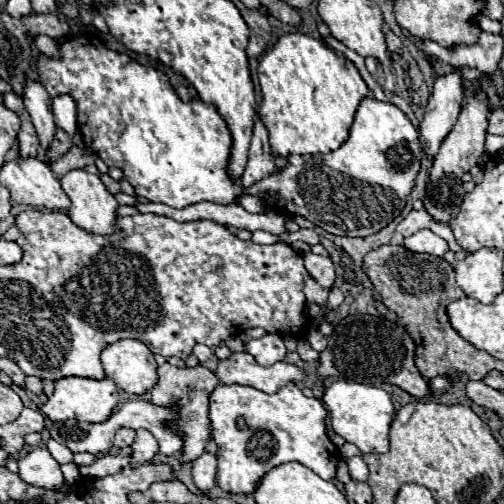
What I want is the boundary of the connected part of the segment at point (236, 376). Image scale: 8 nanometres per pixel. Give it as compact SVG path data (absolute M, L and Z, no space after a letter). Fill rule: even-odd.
M232 353L230 359L220 361L216 375L220 383L250 385L264 393L276 393L288 383L300 383L306 379L306 371L298 365L282 361L270 367L262 367L248 353Z

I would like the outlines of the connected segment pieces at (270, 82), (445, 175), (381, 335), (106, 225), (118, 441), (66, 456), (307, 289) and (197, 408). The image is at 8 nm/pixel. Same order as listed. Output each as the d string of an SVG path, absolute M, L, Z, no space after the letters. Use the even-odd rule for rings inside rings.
M288 33L278 39L278 43L260 59L258 65L258 81L260 81L260 105L258 117L268 129L270 151L280 157L288 155L314 155L314 153L330 153L338 149L346 139L350 125L354 121L354 113L360 101L368 95L368 87L360 77L354 63L340 59L332 49L328 49L322 41L316 41L310 35Z
M484 93L474 95L474 99L470 99L462 107L456 125L448 133L448 139L444 139L444 143L440 145L440 151L436 153L436 159L432 161L430 183L426 185L426 197L424 197L424 209L432 215L434 221L450 223L458 215L460 203L466 195L466 191L462 187L462 175L468 173L478 163L478 159L486 153L484 139L486 139L488 115L490 115L490 111L486 107L486 95Z
M348 315L334 325L334 333L328 337L328 347L320 353L318 377L338 377L364 385L392 383L410 393L412 397L424 399L430 395L430 387L414 365L414 349L414 341L400 325L384 317Z
M82 169L68 171L62 179L62 189L70 197L72 205L68 209L70 219L84 231L96 235L108 235L116 229L118 201L104 187L98 175Z
M120 429L120 431L116 433L114 447L126 447L126 445L132 445L132 443L134 443L134 437L136 437L136 431L134 431L134 429Z
M50 439L48 443L46 443L46 447L48 447L48 451L50 451L50 455L58 461L58 463L72 463L72 451L68 451L64 445L60 445L60 443L56 443L54 439Z
M312 277L306 279L306 285L304 285L304 295L306 295L306 301L308 303L316 303L316 305L324 305L328 301L328 289L320 287Z
M164 363L158 367L158 377L160 379L150 393L150 403L160 407L174 407L174 405L178 407L176 421L168 421L168 427L174 427L180 431L182 443L184 443L182 461L190 463L204 453L204 447L210 441L212 433L210 433L210 419L208 419L208 395L218 385L218 379L210 369L202 365L178 369L178 367L172 367L170 363Z

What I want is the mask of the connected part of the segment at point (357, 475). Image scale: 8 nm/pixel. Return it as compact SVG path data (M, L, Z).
M352 457L348 459L348 467L350 467L350 477L356 481L366 481L368 479L368 467L360 457Z

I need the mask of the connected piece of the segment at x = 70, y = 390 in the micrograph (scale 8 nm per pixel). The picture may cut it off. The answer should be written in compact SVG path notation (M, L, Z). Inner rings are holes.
M66 377L54 383L54 395L40 407L42 413L50 417L50 421L66 421L66 419L80 419L88 423L102 423L112 415L114 407L118 405L118 387L112 379L80 379L80 377Z

